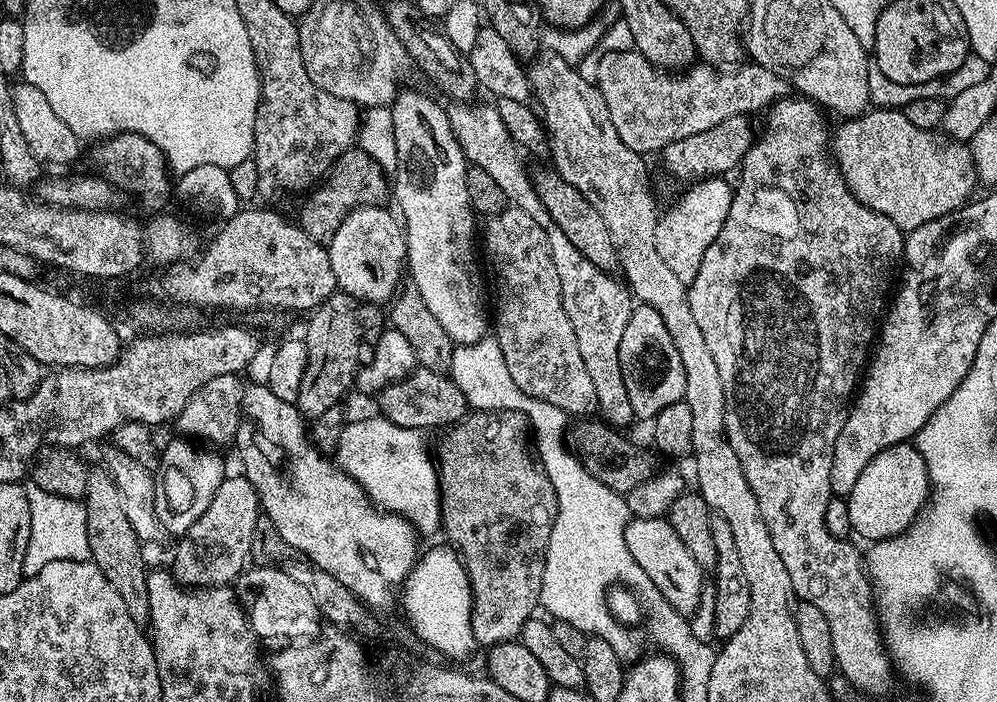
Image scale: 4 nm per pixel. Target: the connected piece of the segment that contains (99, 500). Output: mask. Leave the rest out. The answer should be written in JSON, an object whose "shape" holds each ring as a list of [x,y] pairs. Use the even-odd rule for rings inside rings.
{"shape":[[[89,471],[86,482],[86,494],[82,501],[86,510],[86,538],[90,542],[90,559],[93,564],[106,574],[106,582],[118,590],[122,603],[130,618],[141,626],[150,621],[150,598],[146,590],[149,569],[144,568],[144,552],[138,534],[134,534],[134,526],[126,519],[122,507],[122,497],[118,494],[118,486],[112,481],[107,471]]]}

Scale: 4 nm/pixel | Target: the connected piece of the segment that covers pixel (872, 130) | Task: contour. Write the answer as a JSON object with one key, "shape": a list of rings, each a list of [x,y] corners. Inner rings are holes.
{"shape":[[[876,106],[863,115],[845,119],[842,124],[831,137],[830,151],[846,186],[858,202],[878,214],[886,214],[901,232],[913,232],[918,226],[926,226],[926,222],[934,222],[934,218],[957,212],[973,199],[972,191],[978,188],[978,177],[972,150],[967,143],[918,130],[918,126],[907,120],[903,110],[894,108]]]}

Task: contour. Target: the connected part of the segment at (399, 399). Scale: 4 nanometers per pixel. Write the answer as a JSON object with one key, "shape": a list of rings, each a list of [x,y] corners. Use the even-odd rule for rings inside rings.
{"shape":[[[419,366],[406,378],[402,378],[381,390],[376,396],[376,401],[383,419],[388,420],[394,426],[406,426],[421,430],[429,430],[428,428],[447,429],[453,424],[459,424],[470,412],[462,390],[458,390],[451,375],[426,370]]]}

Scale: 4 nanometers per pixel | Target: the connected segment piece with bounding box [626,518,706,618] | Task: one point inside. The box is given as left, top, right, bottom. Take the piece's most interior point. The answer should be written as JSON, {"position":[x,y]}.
{"position":[656,548]}

